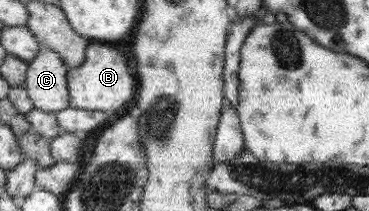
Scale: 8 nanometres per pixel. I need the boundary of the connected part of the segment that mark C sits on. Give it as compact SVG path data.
M40 46L36 57L29 61L25 88L35 108L59 112L70 105L67 88L69 66L50 48Z

